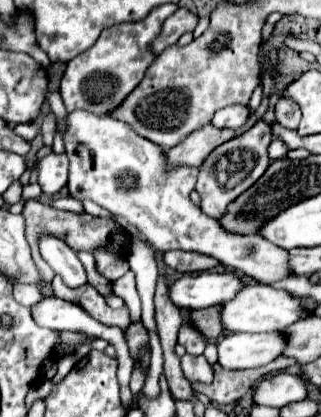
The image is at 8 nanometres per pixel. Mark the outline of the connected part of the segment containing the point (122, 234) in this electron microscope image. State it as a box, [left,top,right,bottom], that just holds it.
[21,200,131,258]

